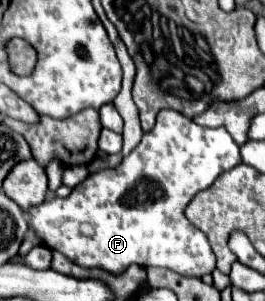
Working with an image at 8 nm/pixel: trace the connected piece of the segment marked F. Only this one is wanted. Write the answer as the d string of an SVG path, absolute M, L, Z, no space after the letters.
M163 109L159 111L155 127L143 135L141 143L121 161L121 165L117 165L117 169L93 173L73 187L69 197L53 197L43 201L41 207L33 207L33 211L29 211L31 227L39 243L53 251L61 251L73 263L85 269L97 267L113 275L121 275L129 265L137 263L141 267L165 267L179 275L201 277L205 273L213 273L215 255L207 237L187 221L185 207L195 193L207 189L221 173L233 169L239 163L239 147L225 127L199 127L181 113Z

